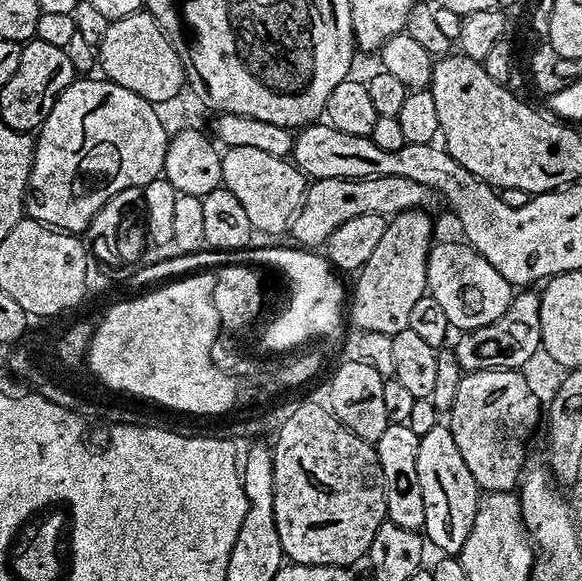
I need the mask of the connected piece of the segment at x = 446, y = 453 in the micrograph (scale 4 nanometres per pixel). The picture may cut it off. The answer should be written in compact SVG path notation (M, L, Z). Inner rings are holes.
M439 422L435 430L427 430L427 434L420 437L415 470L419 470L419 490L423 490L423 532L428 543L438 548L438 553L457 556L475 522L479 489L475 478L471 478L471 470L467 470L467 462L463 462L463 454L459 454L459 446L455 446L449 427Z

